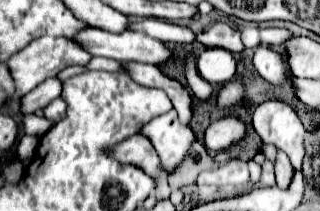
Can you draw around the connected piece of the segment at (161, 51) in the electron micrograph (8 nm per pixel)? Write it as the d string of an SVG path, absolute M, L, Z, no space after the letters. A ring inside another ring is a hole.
M88 27L86 31L80 31L74 39L92 55L110 57L116 61L162 65L172 59L172 51L160 39L152 39L150 35L140 31L110 33Z

